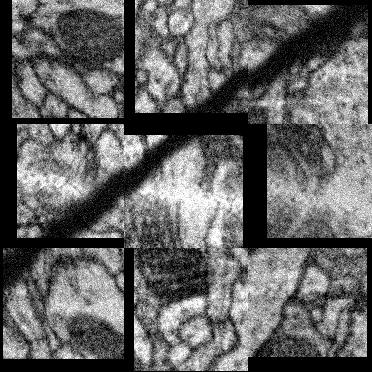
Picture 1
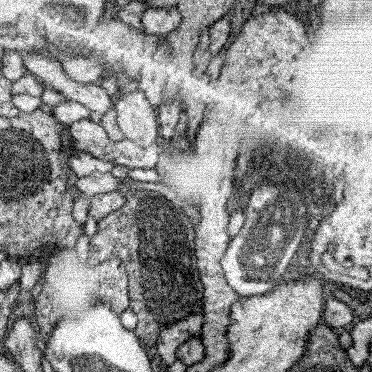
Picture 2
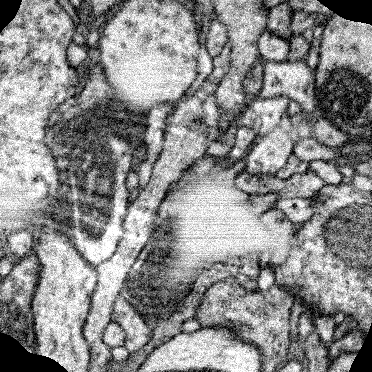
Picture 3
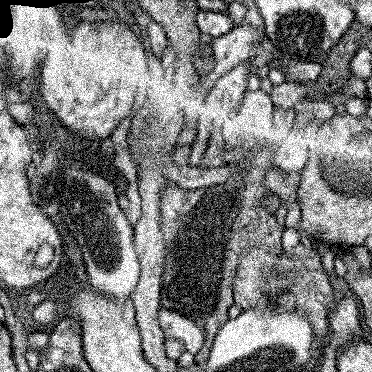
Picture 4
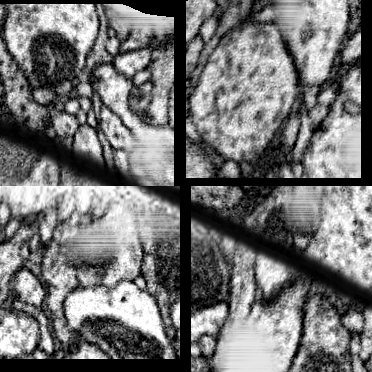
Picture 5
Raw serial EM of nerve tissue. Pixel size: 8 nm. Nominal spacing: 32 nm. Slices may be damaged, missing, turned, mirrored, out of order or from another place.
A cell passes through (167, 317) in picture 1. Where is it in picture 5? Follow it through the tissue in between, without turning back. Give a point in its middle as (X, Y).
(210, 322)

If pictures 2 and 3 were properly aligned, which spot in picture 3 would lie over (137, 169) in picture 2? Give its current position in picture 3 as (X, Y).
(246, 195)

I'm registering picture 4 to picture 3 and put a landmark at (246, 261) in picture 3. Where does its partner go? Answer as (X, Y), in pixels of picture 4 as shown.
(265, 230)

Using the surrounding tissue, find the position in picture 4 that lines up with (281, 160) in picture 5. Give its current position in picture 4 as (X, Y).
(54, 145)

